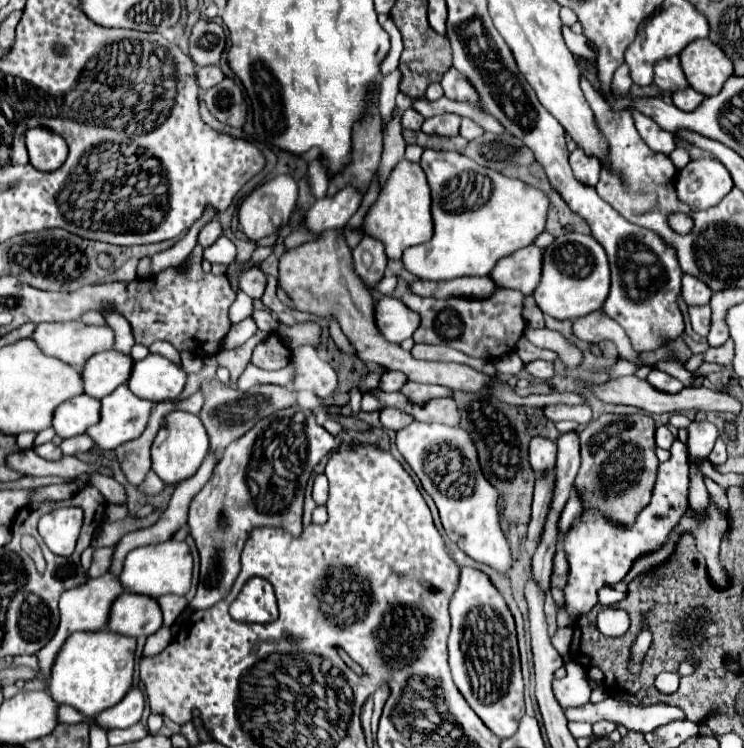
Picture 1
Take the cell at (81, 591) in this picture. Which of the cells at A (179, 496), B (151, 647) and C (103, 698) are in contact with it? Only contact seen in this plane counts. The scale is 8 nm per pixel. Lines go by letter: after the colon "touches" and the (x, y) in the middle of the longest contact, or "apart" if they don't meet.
A: touches (113, 573)
B: apart
C: touches (65, 641)

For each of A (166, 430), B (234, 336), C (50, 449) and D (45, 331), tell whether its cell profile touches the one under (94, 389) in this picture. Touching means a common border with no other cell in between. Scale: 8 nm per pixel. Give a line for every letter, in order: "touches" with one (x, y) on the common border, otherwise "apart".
A: apart
B: apart
C: apart
D: touches (95, 354)

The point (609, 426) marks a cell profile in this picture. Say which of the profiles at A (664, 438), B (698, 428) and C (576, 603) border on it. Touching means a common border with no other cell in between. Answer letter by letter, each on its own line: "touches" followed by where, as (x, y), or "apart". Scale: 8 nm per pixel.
A: touches (654, 438)
B: apart
C: touches (637, 513)

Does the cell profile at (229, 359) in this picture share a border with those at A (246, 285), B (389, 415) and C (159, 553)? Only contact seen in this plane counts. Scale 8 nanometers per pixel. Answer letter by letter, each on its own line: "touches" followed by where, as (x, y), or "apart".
A: apart
B: apart
C: apart

